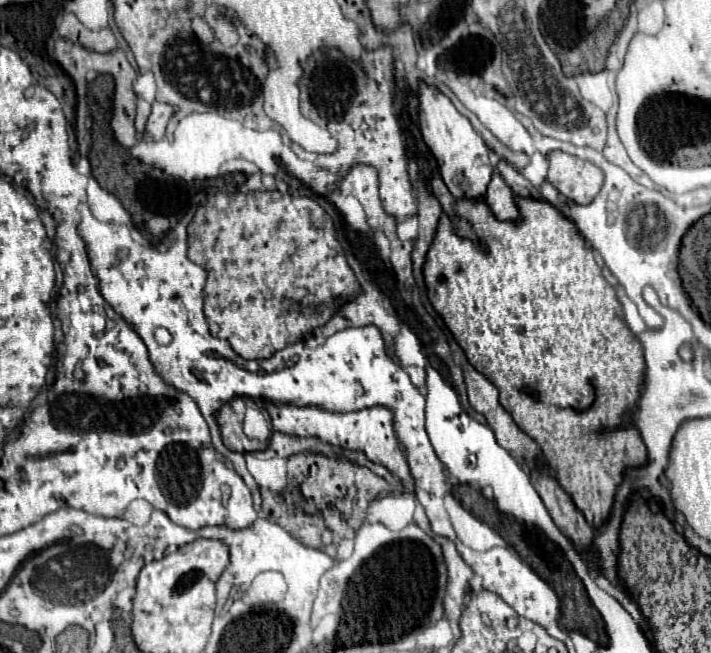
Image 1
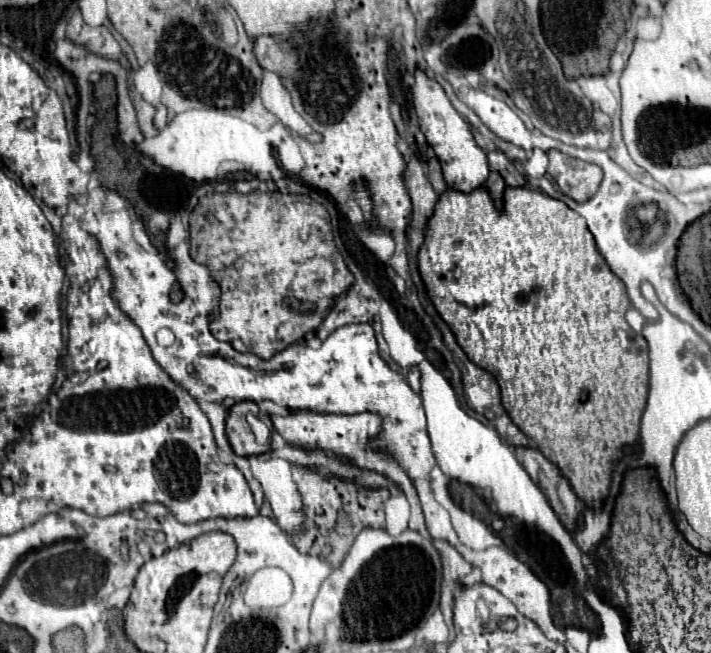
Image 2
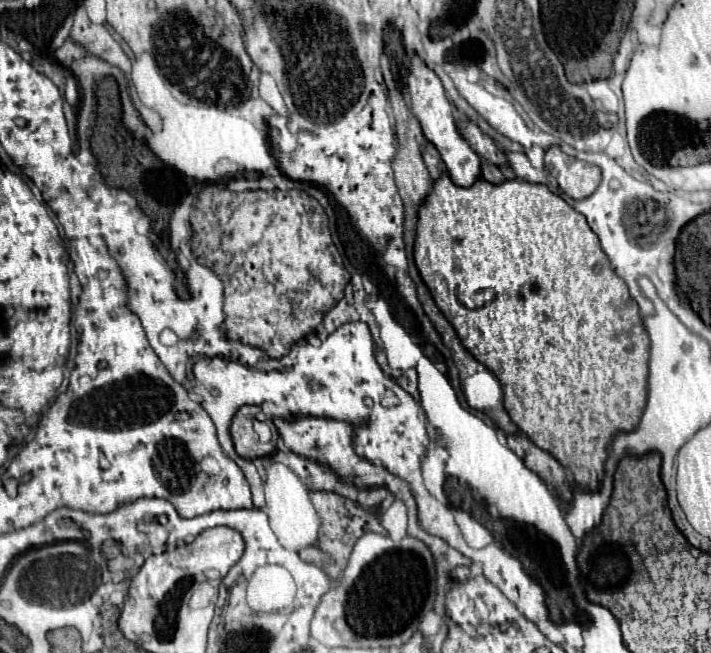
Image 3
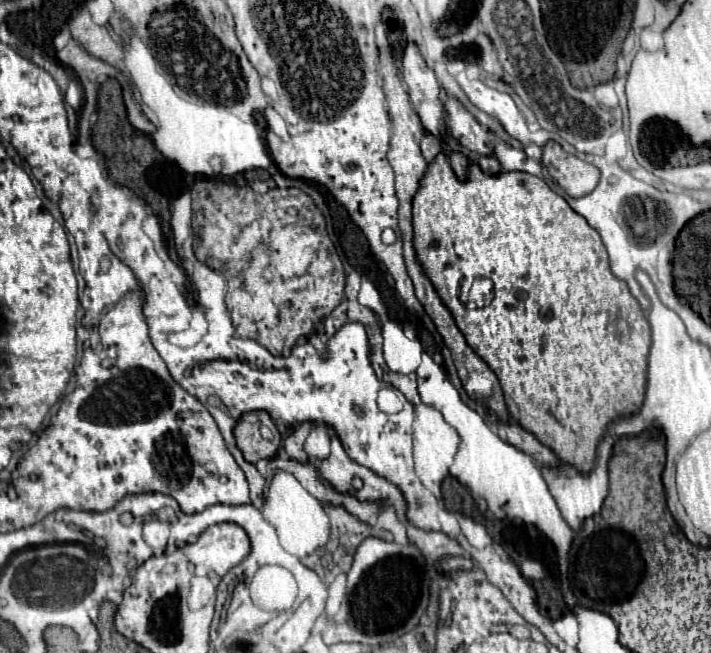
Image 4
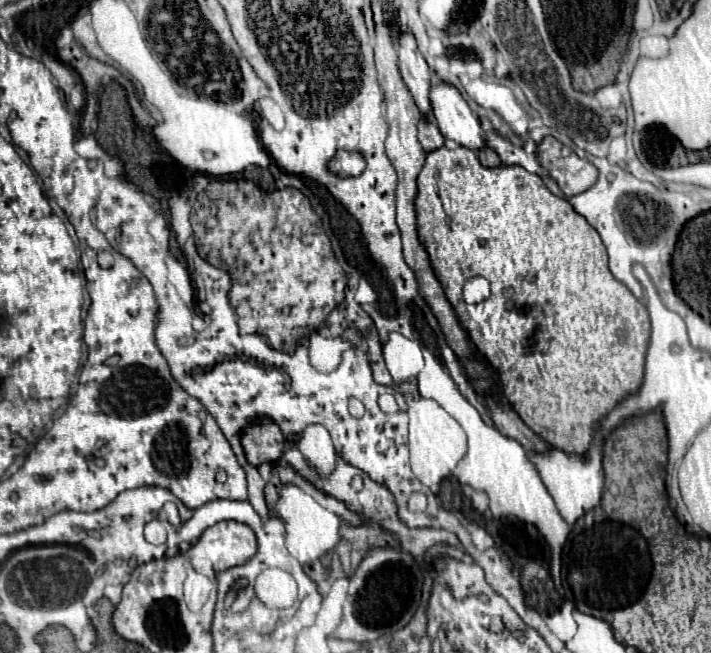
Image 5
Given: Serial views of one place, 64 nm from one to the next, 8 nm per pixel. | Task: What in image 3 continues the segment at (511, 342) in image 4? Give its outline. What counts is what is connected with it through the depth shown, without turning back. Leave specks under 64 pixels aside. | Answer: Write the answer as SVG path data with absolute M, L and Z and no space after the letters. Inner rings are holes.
M442 172L442 176L434 182L428 200L420 206L420 212L418 212L418 236L414 244L414 260L436 306L454 326L458 338L462 340L462 346L480 364L490 368L490 372L494 372L494 376L502 384L504 408L510 414L512 422L518 426L518 430L530 436L530 440L534 440L538 448L546 448L546 452L550 452L564 468L570 468L574 476L574 486L578 490L596 492L604 478L604 462L608 454L606 450L612 444L614 436L618 432L634 432L634 428L638 428L638 420L642 418L646 396L648 396L646 364L648 364L650 340L642 326L638 304L630 298L626 282L612 270L610 260L602 252L598 236L590 230L586 218L580 212L576 212L572 206L568 206L560 196L552 194L544 184L530 184L524 180L506 180L494 186L484 180L478 180L470 188L458 188L452 184L448 174Z

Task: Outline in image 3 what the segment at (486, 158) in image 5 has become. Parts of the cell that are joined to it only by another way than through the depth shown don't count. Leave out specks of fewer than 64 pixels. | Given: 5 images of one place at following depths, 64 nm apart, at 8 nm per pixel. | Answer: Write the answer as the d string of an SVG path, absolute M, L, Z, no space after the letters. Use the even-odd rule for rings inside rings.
M482 164L482 178L490 184L502 184L506 180L506 176L502 174L502 170L498 166L492 166L492 164Z

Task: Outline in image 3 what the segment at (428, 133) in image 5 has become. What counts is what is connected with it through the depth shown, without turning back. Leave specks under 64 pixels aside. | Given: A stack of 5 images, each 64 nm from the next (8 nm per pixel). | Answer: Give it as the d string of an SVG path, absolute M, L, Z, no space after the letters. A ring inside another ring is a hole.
M428 142L426 146L424 146L424 152L422 152L422 156L424 156L424 162L426 162L426 168L428 168L428 172L430 172L430 178L436 182L438 178L440 178L440 174L442 174L442 158L440 158L440 154L436 152L436 148Z

